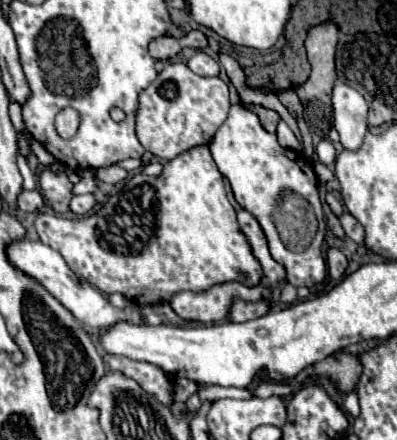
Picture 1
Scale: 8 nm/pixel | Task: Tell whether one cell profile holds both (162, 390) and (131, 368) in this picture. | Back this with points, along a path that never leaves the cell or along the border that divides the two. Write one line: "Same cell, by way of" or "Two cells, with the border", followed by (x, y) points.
Same cell, by way of (139, 376)

